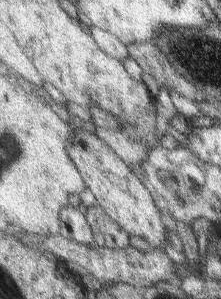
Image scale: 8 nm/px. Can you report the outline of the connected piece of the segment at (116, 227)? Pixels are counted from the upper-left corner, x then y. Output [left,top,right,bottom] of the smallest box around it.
[85,203,135,248]

